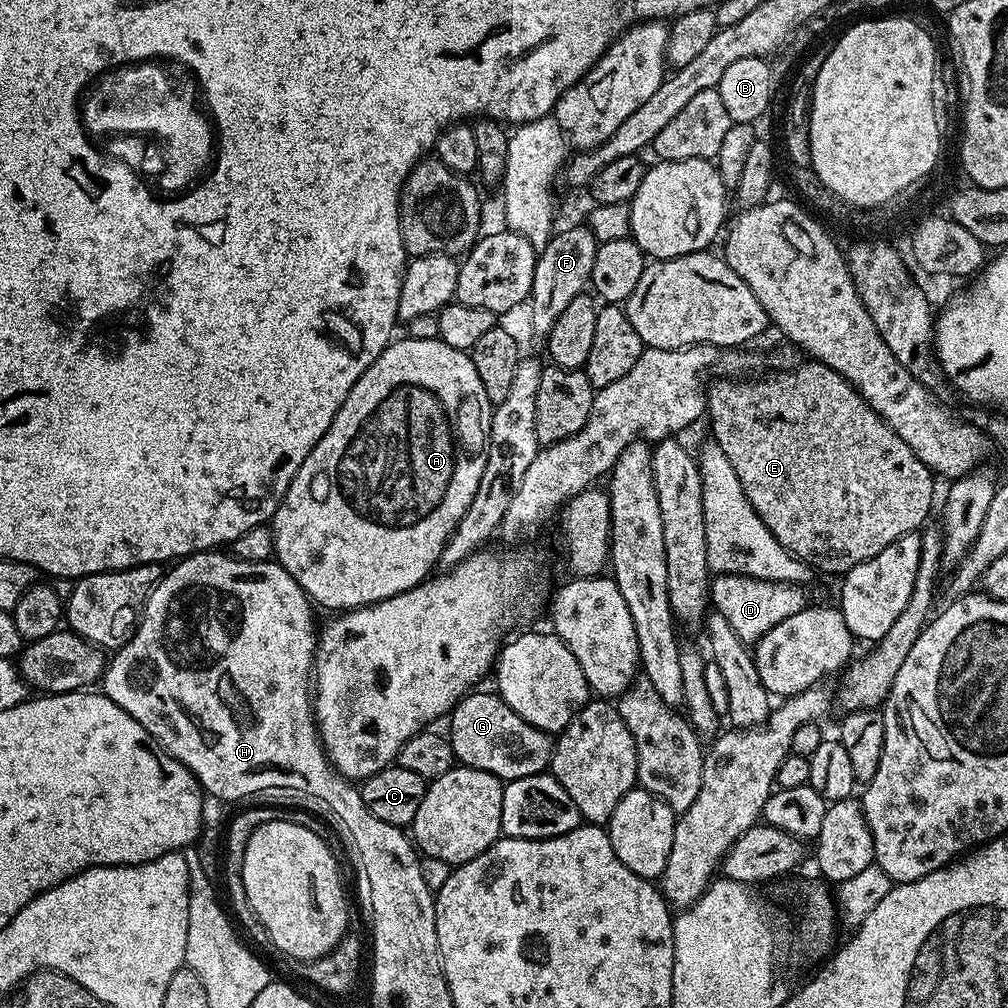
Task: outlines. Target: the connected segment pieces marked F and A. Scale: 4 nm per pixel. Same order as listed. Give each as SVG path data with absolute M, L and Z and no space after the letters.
M581 226L553 235L548 244L539 249L528 307L532 324L540 338L547 337L554 322L558 322L558 314L562 314L562 310L566 310L566 306L570 306L570 302L574 302L574 298L581 296L589 287L597 247L598 241L592 231Z
M411 338L393 339L387 348L378 354L378 358L354 382L346 402L334 414L334 422L330 422L330 430L322 434L322 438L310 450L306 462L294 474L282 502L276 508L270 521L272 537L274 538L274 560L281 564L302 586L313 605L332 610L347 610L349 608L367 608L391 596L409 592L419 584L429 579L430 573L440 563L440 555L448 536L456 528L456 523L466 514L466 506L474 502L474 494L478 494L478 482L482 482L484 469L484 453L488 442L488 422L490 405L486 398L486 390L482 390L482 381L478 379L478 370L474 370L474 362L468 352L446 346L441 340L414 340Z

